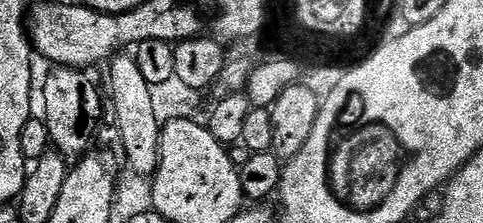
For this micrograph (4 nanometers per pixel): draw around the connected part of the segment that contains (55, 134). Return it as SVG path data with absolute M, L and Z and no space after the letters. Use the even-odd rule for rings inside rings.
M53 67L40 90L40 100L44 102L42 118L48 126L49 136L53 147L59 155L65 156L67 161L74 162L81 159L91 148L90 140L97 135L97 129L103 121L102 96L89 77L90 74L83 69Z

